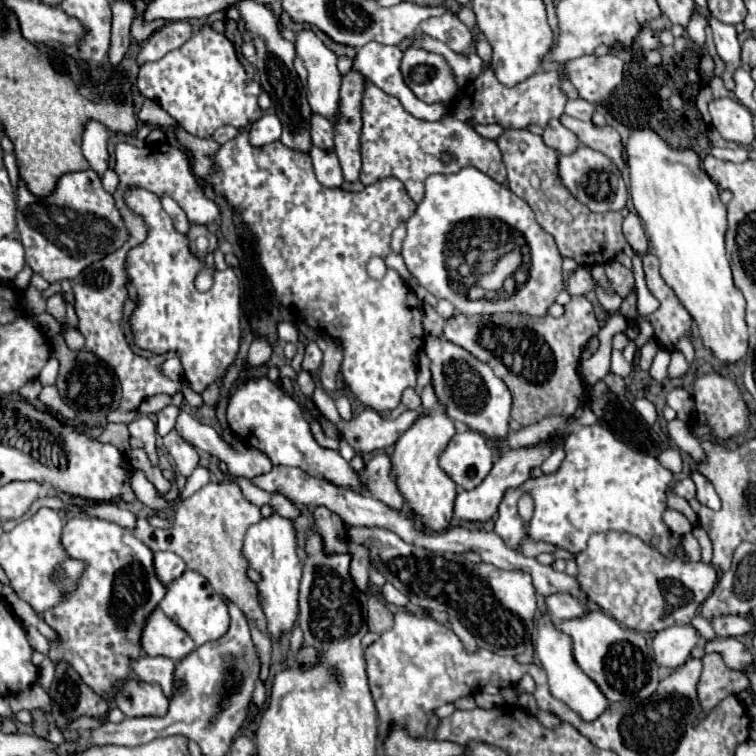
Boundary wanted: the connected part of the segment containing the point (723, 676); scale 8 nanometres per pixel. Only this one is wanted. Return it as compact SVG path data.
M712 652L702 658L702 676L698 682L700 718L704 718L726 696L746 690L746 678L736 678L736 670L728 668L720 654Z

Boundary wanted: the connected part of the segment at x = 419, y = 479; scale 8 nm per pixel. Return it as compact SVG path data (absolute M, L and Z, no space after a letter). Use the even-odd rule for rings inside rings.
M438 406L432 412L426 412L418 418L412 428L408 428L394 446L392 452L392 478L396 480L398 492L404 496L404 502L410 506L412 516L428 528L428 532L444 532L452 522L452 508L456 498L456 484L442 472L438 466L438 456L448 446L450 438L456 434L454 422L446 416L444 406Z

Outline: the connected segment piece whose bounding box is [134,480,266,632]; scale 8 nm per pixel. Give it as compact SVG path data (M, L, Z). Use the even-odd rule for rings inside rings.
M208 482L178 506L172 528L154 528L146 518L138 518L134 536L154 552L168 550L178 554L186 562L188 570L202 574L220 596L226 596L230 602L238 604L246 618L256 620L258 628L264 632L266 618L260 608L258 590L256 584L246 576L248 562L242 558L244 534L260 520L260 508L246 500L238 482Z

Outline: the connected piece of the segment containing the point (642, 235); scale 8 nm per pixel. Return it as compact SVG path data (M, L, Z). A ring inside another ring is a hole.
M630 212L626 218L624 218L624 236L628 240L628 244L632 246L632 250L636 254L644 254L648 250L648 238L646 238L646 232L642 228L642 222L640 222L640 216L636 212Z

